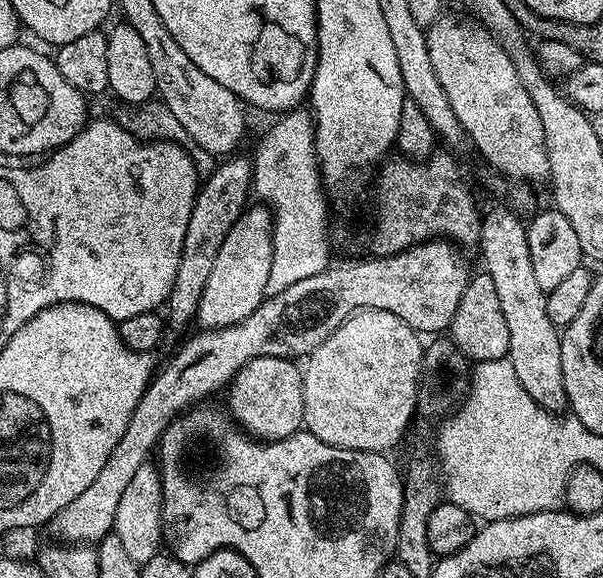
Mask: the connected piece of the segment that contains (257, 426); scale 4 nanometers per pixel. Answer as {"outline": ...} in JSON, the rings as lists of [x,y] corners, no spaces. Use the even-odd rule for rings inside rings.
{"outline":[[[257,357],[250,360],[236,373],[227,392],[225,407],[230,418],[256,440],[284,439],[303,427],[303,372],[294,359]]]}

